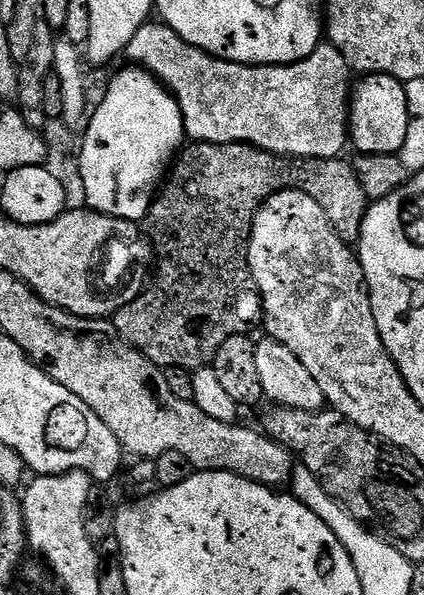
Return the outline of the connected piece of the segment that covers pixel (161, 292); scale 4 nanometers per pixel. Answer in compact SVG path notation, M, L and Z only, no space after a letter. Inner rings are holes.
M238 143L189 144L175 158L170 176L163 182L142 222L143 228L148 228L147 244L154 253L156 248L161 257L160 266L157 269L155 266L154 276L144 292L112 314L110 320L116 336L165 371L195 371L211 366L214 355L218 355L218 347L222 347L226 339L239 333L247 334L252 331L248 329L258 325L257 310L255 313L250 306L244 305L244 285L252 285L252 273L248 270L248 240L252 234L252 221L264 202L283 189L302 189L316 199L322 211L332 213L332 225L344 225L344 217L348 217L348 225L352 225L352 221L364 221L370 202L362 191L362 183L358 183L353 162L344 160L340 157L280 157L253 145Z

